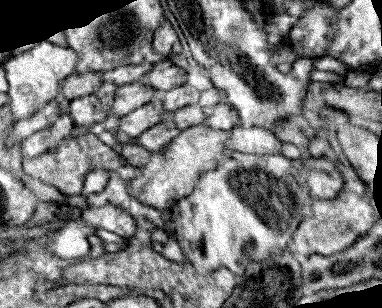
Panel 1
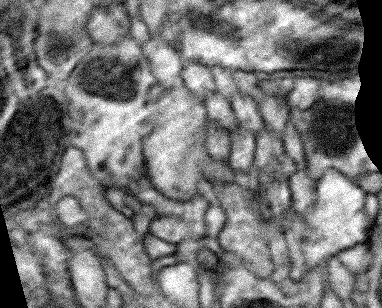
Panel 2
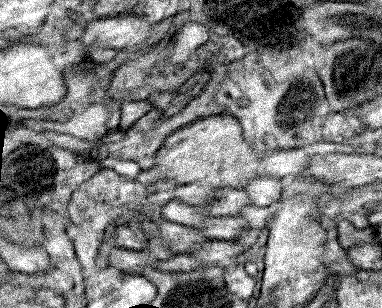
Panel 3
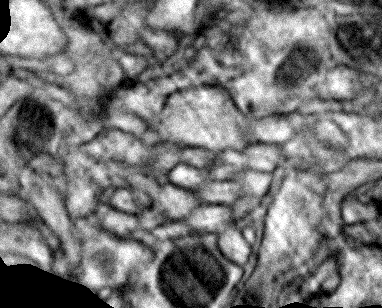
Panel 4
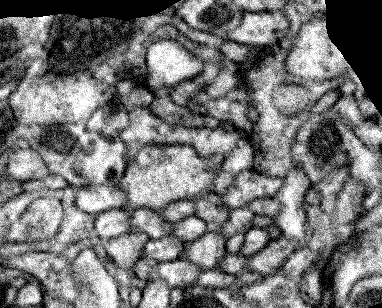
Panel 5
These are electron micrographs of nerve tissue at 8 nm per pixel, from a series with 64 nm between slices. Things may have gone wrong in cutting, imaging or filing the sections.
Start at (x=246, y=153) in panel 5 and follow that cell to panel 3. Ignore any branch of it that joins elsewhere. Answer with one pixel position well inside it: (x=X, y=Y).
(x=127, y=169)

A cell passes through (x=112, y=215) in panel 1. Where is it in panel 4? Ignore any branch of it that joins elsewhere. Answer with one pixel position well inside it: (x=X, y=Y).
(x=164, y=48)

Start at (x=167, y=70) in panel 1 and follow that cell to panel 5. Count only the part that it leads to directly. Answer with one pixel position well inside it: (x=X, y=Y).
(x=183, y=274)

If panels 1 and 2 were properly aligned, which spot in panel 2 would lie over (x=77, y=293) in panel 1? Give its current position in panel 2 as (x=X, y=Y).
(x=126, y=302)

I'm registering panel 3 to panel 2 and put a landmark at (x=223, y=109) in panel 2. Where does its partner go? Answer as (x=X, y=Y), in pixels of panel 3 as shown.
(x=237, y=206)

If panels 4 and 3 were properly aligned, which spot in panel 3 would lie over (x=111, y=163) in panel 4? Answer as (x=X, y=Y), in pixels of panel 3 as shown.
(x=108, y=201)

